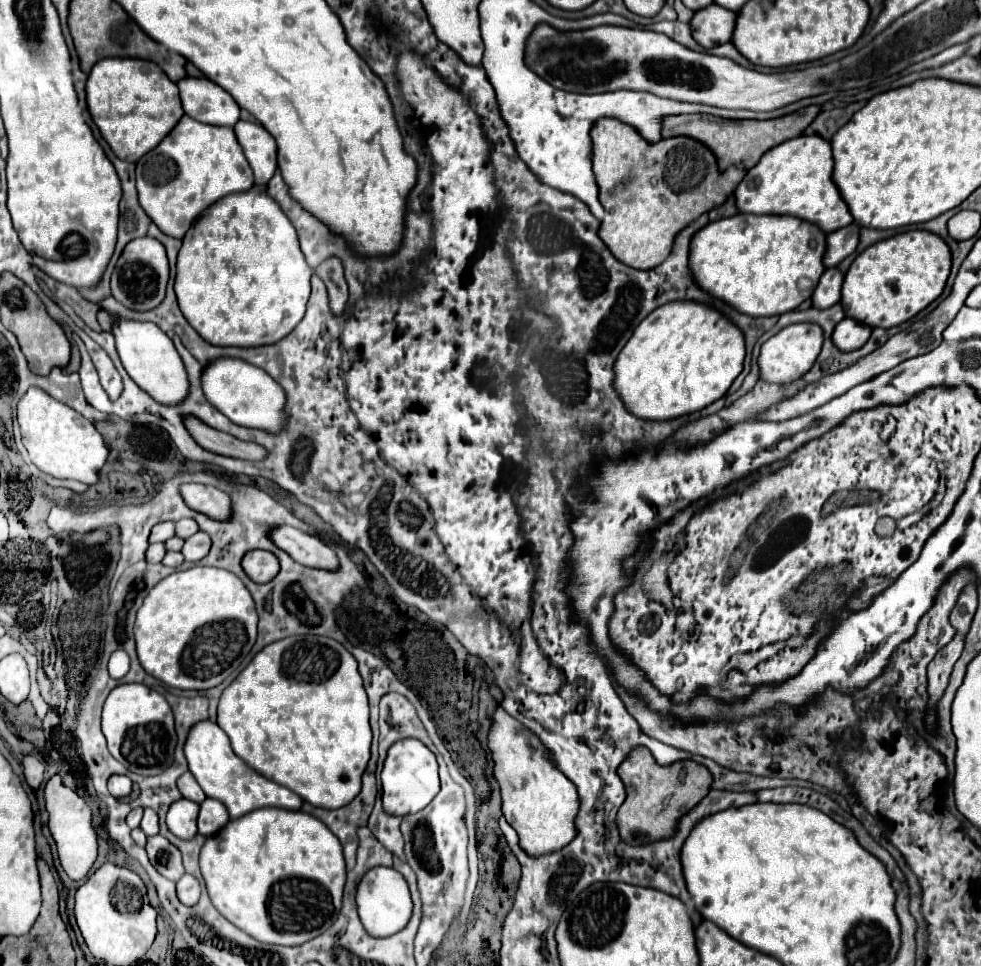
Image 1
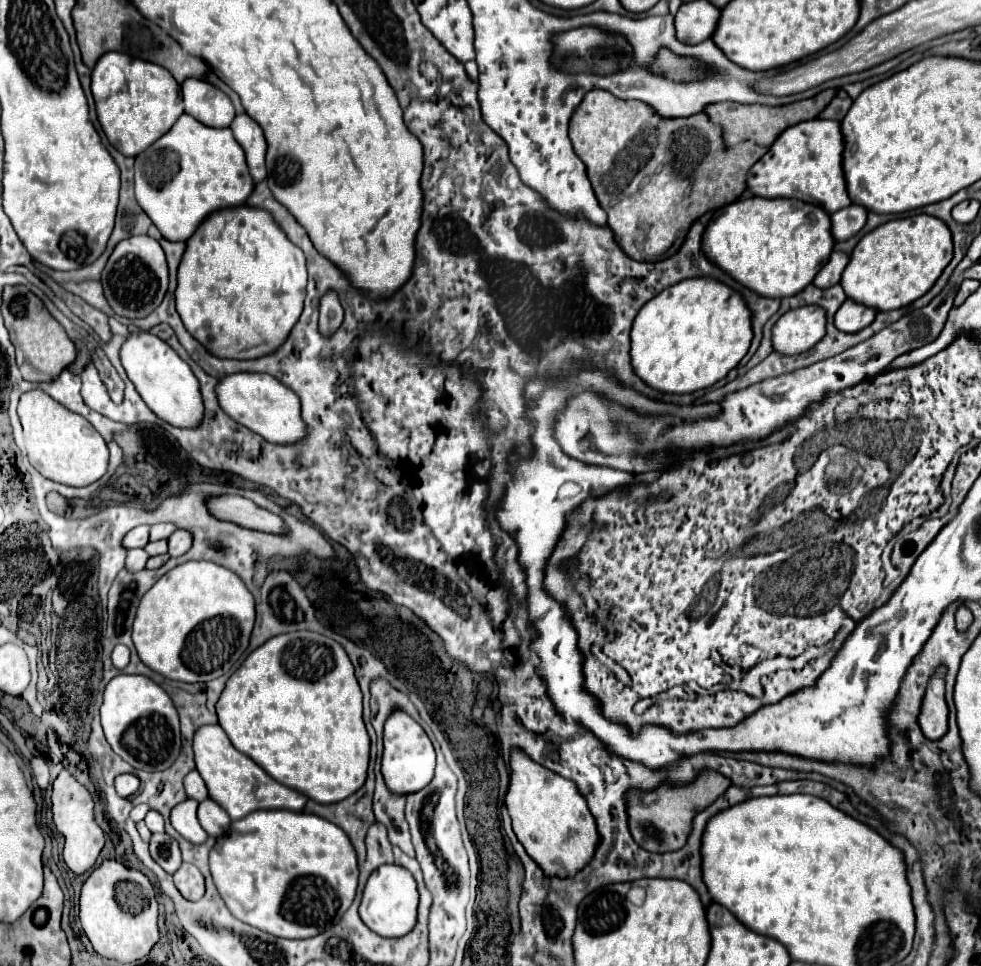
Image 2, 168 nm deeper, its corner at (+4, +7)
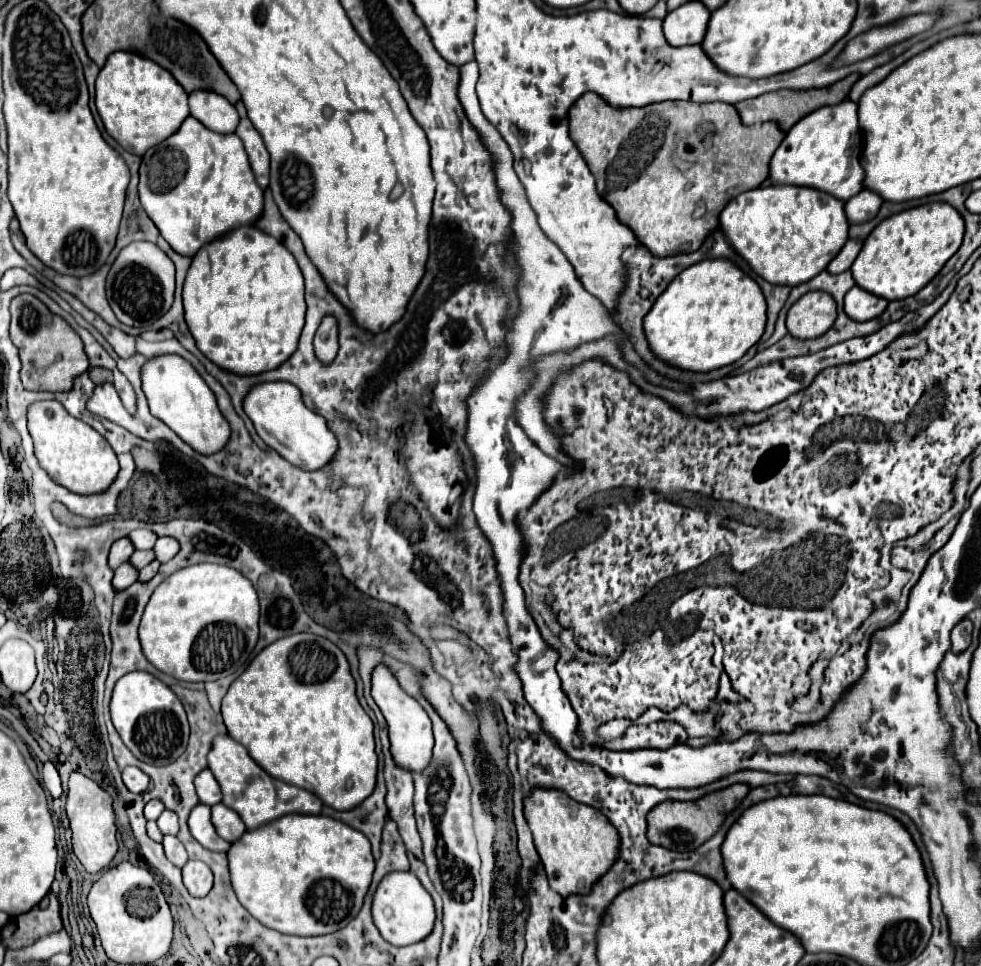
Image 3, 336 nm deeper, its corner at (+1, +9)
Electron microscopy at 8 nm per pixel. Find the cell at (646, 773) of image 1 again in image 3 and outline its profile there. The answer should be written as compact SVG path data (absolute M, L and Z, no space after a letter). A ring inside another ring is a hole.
M734 783L726 789L706 793L696 801L664 801L648 813L646 837L652 845L660 845L670 851L692 851L700 847L704 841L708 841L708 837L712 837L720 829L726 813L732 811L744 799L746 793L748 793L748 785Z

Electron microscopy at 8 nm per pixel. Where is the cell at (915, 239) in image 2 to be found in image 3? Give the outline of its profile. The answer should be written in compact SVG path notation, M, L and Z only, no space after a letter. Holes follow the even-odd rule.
M928 203L896 215L890 215L866 237L862 251L850 267L852 277L864 291L900 301L916 295L926 287L944 267L944 263L958 251L964 237L964 221L960 213L948 203Z

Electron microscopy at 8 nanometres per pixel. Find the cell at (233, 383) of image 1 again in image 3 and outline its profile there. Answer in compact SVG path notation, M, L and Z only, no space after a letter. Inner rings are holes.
M272 381L254 385L244 397L244 413L252 419L258 437L272 449L276 449L286 461L302 469L320 469L324 467L338 449L336 437L326 427L324 417L310 411L300 395L300 389L292 383Z

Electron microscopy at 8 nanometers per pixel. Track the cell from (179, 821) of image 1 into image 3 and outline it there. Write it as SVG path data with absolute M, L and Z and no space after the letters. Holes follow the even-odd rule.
M198 803L188 817L188 829L192 833L192 837L206 849L210 851L228 851L230 843L224 841L222 837L218 837L212 821L210 821L210 807Z

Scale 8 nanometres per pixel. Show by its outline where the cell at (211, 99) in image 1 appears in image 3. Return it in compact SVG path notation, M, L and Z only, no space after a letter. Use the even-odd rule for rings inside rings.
M196 89L188 95L190 115L200 119L208 129L216 133L234 133L240 117L232 103L228 103L222 95Z

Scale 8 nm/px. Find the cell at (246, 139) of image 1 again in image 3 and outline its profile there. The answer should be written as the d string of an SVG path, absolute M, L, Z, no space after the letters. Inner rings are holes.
M242 119L236 127L236 135L242 139L252 171L256 175L256 181L262 189L268 187L268 177L270 177L270 155L266 151L266 145L260 137L260 133L254 129L250 119Z

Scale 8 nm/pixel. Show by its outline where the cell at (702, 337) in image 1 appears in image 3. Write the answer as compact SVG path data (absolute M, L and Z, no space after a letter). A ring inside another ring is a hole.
M700 261L666 287L644 317L644 333L650 351L666 365L708 373L736 363L762 337L766 325L766 301L754 279L732 261Z

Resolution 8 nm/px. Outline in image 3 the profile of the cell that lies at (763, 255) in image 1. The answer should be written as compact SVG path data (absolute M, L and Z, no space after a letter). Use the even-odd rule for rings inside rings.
M776 185L776 187L758 187L734 197L720 213L720 231L726 241L732 243L732 249L752 267L756 275L766 279L772 285L788 285L796 287L816 277L826 265L836 257L836 253L844 247L848 239L848 221L844 221L844 203L834 197L824 197L824 193L816 193L816 189L800 189L792 185Z

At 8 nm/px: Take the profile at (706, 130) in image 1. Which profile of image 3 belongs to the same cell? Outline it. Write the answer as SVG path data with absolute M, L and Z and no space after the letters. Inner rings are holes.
M850 75L850 77L838 81L838 83L830 85L830 87L824 87L824 89L808 89L808 91L788 91L788 89L782 89L782 91L776 91L776 93L764 93L764 95L760 95L756 99L740 101L734 107L736 107L736 111L738 111L738 115L740 115L740 119L742 119L744 125L758 123L758 111L760 111L760 121L762 123L764 121L774 121L774 123L778 123L780 131L788 133L792 129L792 125L798 123L808 113L812 113L812 111L816 111L820 107L838 105L840 101L844 101L846 95L848 95L848 91L850 91L850 87L858 81L858 77L860 75Z

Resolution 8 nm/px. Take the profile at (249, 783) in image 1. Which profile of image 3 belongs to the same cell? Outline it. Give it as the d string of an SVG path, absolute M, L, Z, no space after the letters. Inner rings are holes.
M228 733L214 737L212 749L208 753L208 769L220 783L222 803L226 807L234 809L242 817L242 821L246 823L248 829L260 827L262 823L274 821L288 813L316 815L322 809L322 801L314 793L300 789L296 785L284 783L274 777L270 779L270 775L260 765L256 765L256 761L248 755L246 747L242 747L238 741L234 741Z

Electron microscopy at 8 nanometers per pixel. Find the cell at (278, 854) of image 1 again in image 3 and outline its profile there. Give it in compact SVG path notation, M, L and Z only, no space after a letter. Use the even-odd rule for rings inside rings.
M284 815L266 825L246 831L228 849L232 889L242 907L262 925L286 935L326 935L348 925L370 887L374 857L370 841L350 825L324 815Z

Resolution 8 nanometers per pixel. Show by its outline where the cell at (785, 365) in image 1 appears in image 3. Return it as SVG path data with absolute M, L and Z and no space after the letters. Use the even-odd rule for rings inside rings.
M810 291L788 311L786 327L796 339L816 339L824 335L836 319L836 303L824 291Z

